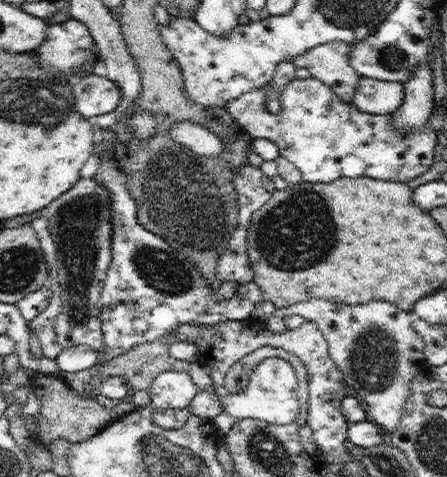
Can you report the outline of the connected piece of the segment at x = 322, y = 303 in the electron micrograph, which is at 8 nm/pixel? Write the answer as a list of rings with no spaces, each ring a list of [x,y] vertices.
[[[324,298],[293,304],[289,312],[318,326],[327,341],[329,358],[336,364],[349,391],[363,404],[366,419],[385,435],[394,432],[410,397],[410,382],[426,366],[423,341],[412,331],[414,314],[384,300],[352,306]]]

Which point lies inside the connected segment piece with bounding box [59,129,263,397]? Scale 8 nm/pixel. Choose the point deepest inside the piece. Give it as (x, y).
(151, 288)

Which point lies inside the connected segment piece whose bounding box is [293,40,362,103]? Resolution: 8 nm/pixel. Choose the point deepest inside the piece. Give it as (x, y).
(330, 63)

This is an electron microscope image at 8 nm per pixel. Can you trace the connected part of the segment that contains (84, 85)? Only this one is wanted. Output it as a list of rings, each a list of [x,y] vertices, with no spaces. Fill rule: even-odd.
[[[95,73],[78,78],[71,86],[75,98],[76,110],[90,119],[98,114],[108,114],[118,108],[122,93],[108,76],[98,76]]]

